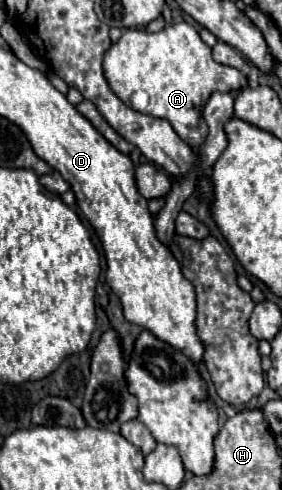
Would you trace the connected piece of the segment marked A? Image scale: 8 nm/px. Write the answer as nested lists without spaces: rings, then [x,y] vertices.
[[[173,23],[157,33],[143,29],[125,29],[119,41],[103,57],[103,73],[111,91],[128,107],[153,117],[167,119],[175,133],[189,143],[191,131],[199,129],[201,105],[213,91],[233,91],[247,87],[245,77],[211,57],[199,33],[189,23]]]

